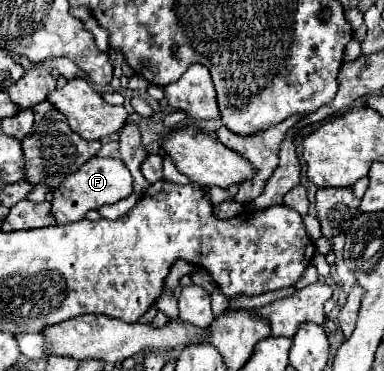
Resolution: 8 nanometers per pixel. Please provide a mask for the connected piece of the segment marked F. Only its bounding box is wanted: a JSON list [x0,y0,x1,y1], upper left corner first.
[52,158,132,224]

